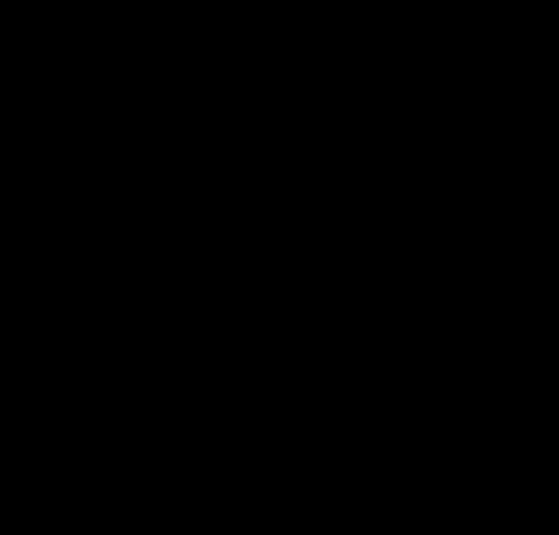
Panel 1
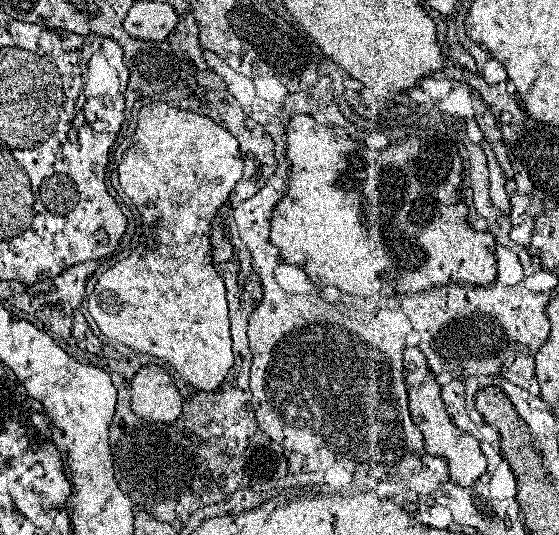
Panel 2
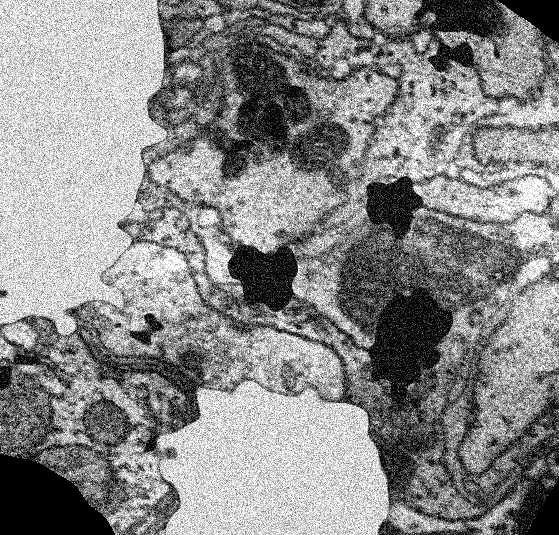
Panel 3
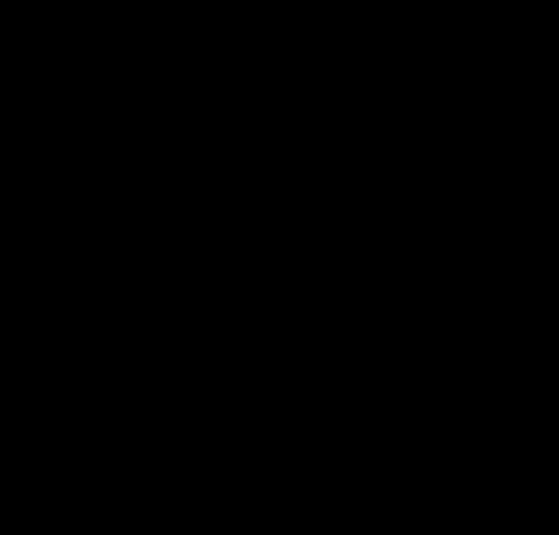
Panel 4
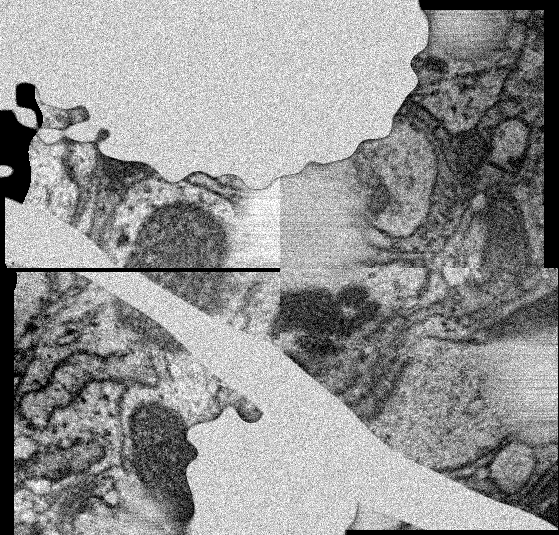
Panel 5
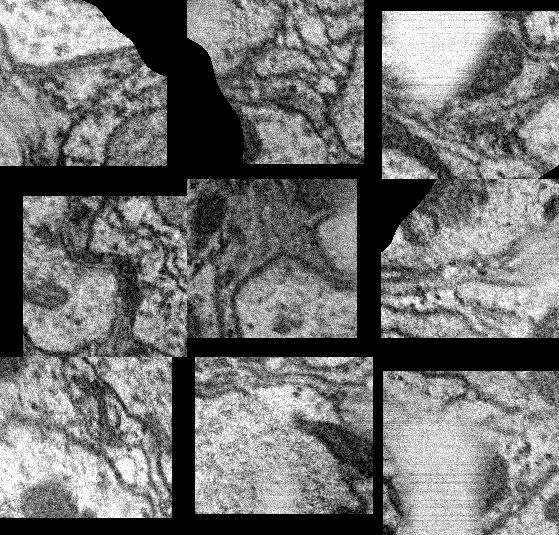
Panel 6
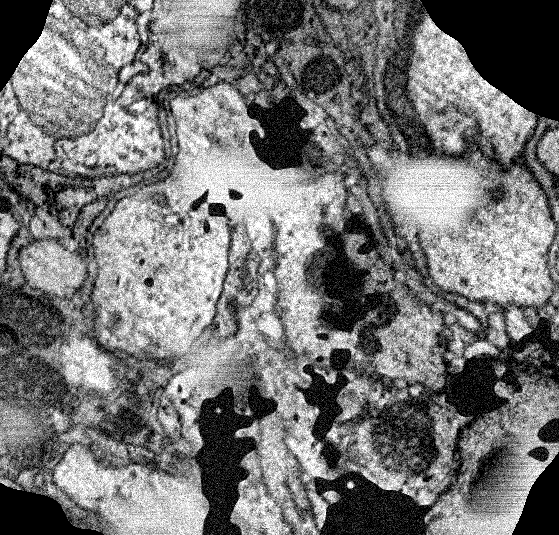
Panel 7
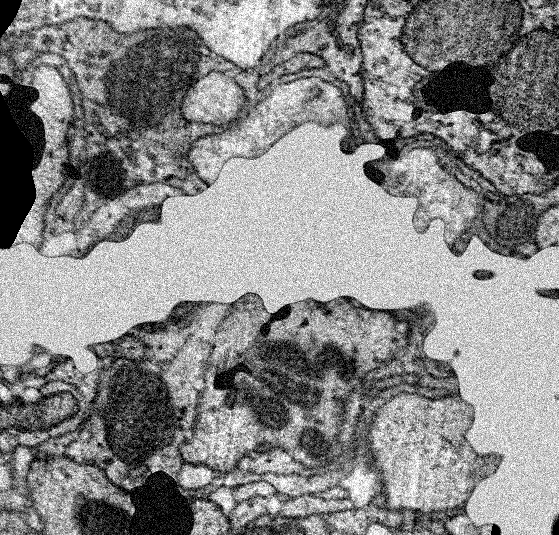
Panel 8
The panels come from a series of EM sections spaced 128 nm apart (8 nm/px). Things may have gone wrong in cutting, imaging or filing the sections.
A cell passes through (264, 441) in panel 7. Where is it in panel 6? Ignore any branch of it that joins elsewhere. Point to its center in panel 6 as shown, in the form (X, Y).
(497, 383)

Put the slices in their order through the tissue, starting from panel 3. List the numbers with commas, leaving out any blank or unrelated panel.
3, 2, 8, 5, 6, 7

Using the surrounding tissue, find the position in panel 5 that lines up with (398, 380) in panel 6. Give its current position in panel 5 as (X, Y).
(57, 412)

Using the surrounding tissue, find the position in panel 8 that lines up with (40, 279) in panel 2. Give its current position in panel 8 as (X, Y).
(359, 41)

